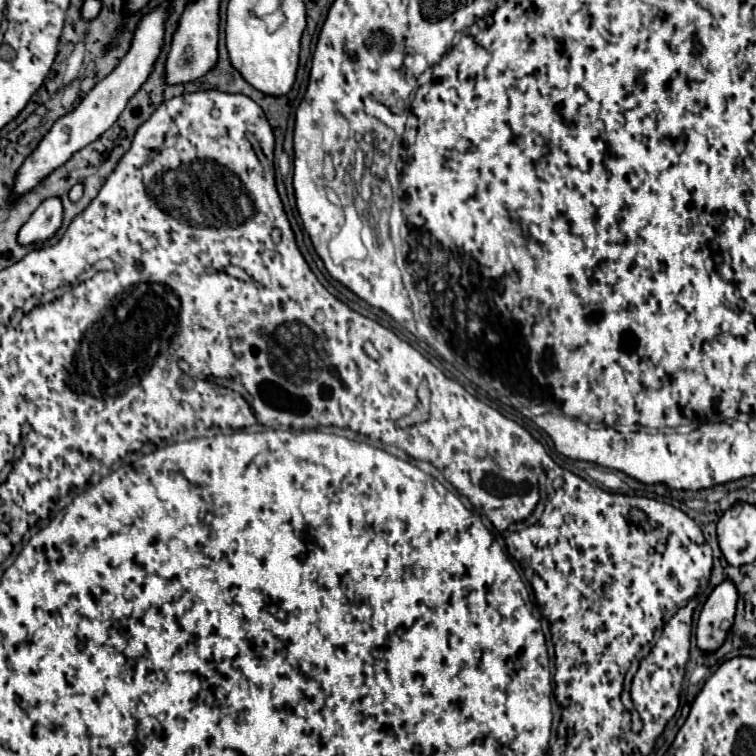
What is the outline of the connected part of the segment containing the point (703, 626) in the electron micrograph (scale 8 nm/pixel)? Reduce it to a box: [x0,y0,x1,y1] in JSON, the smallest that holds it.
[696,581,738,653]

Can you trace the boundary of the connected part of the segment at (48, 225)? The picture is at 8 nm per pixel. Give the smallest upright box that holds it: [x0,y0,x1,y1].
[18,197,62,245]

